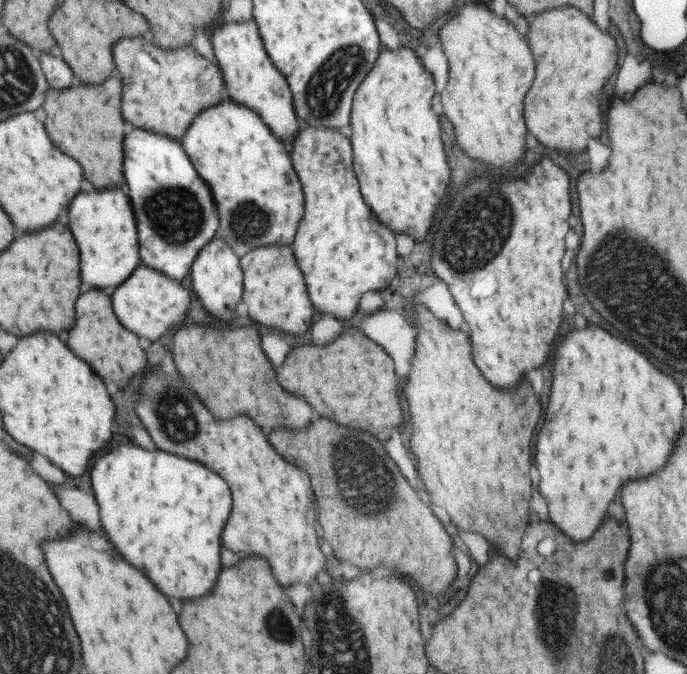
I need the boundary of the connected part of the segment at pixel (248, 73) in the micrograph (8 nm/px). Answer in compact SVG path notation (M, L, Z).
M254 20L227 25L224 23L211 30L209 35L229 98L258 113L280 141L288 143L289 147L292 146L301 130L301 121L293 107L289 84L285 76L272 64L260 38L257 24Z

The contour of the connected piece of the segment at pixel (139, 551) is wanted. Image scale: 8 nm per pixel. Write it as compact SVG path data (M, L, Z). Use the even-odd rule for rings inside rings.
M126 444L106 454L94 468L96 496L102 506L102 520L108 536L126 560L148 572L160 590L170 598L204 598L216 586L220 574L220 536L230 516L232 498L226 482L208 466L168 452L150 452L136 444Z

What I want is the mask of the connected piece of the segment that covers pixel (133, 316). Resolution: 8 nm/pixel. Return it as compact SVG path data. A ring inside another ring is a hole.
M142 264L126 283L115 290L112 297L116 314L132 332L158 342L172 326L184 324L190 314L192 294L182 283Z

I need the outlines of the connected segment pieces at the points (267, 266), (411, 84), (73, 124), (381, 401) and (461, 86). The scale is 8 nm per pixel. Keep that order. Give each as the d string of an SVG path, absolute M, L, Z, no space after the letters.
M277 246L262 247L243 256L244 269L244 304L248 306L248 316L256 326L272 326L272 329L302 336L312 318L314 308L308 300L304 276L293 255L292 247Z
M402 48L396 52L384 50L380 54L380 64L376 64L376 68L372 68L372 76L368 76L368 80L364 80L364 88L360 88L360 92L356 92L356 112L352 112L352 144L356 144L356 176L360 176L360 184L364 184L364 196L368 196L368 204L372 204L372 208L376 208L376 216L380 216L380 220L384 220L384 226L389 228L396 237L410 235L416 242L420 242L428 236L432 222L434 222L434 212L438 210L438 206L450 186L450 168L448 168L442 138L440 138L440 122L432 110L432 96L434 96L432 76L424 70L420 59L414 56L412 50L408 50L408 48Z
M113 77L101 85L78 82L65 91L52 88L44 106L48 114L46 123L51 137L56 144L60 144L60 149L83 164L89 186L95 189L112 189L113 186L128 189L125 140L128 139L132 126L123 113L123 96L124 81Z
M363 332L341 334L328 348L316 348L312 344L292 348L285 363L276 370L278 381L287 393L304 399L315 408L321 419L330 418L347 429L372 432L372 436L384 440L390 428L402 426L400 382L394 374L395 361L388 358L379 344L364 338Z
M466 4L442 30L440 40L450 64L450 82L442 92L446 118L452 122L458 146L472 160L494 168L512 168L524 158L526 126L524 126L524 96L534 80L534 58L524 38L510 22L498 18L488 6Z

